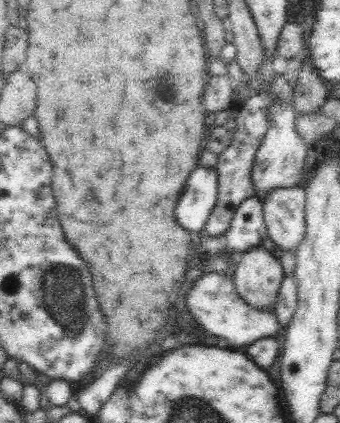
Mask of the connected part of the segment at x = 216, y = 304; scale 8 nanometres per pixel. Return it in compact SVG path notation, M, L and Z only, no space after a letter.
M206 272L189 291L187 309L205 327L205 331L229 339L229 343L235 345L235 347L251 345L254 341L264 337L280 337L282 328L274 308L261 310L261 308L248 305L247 301L244 301L241 295L237 293L233 281L234 278L227 277L225 273Z

